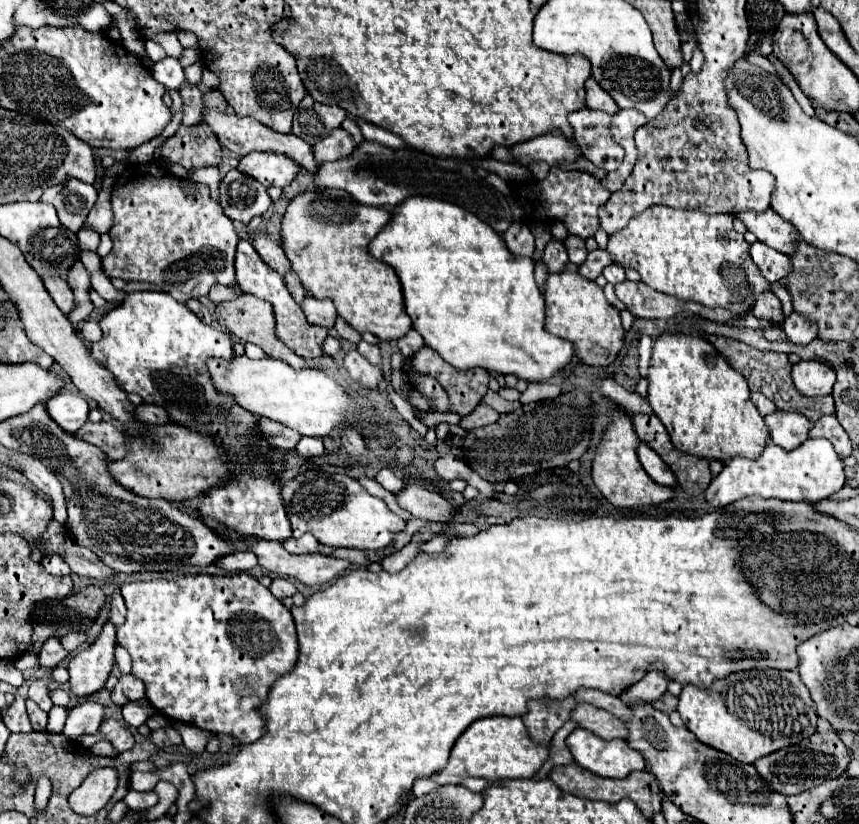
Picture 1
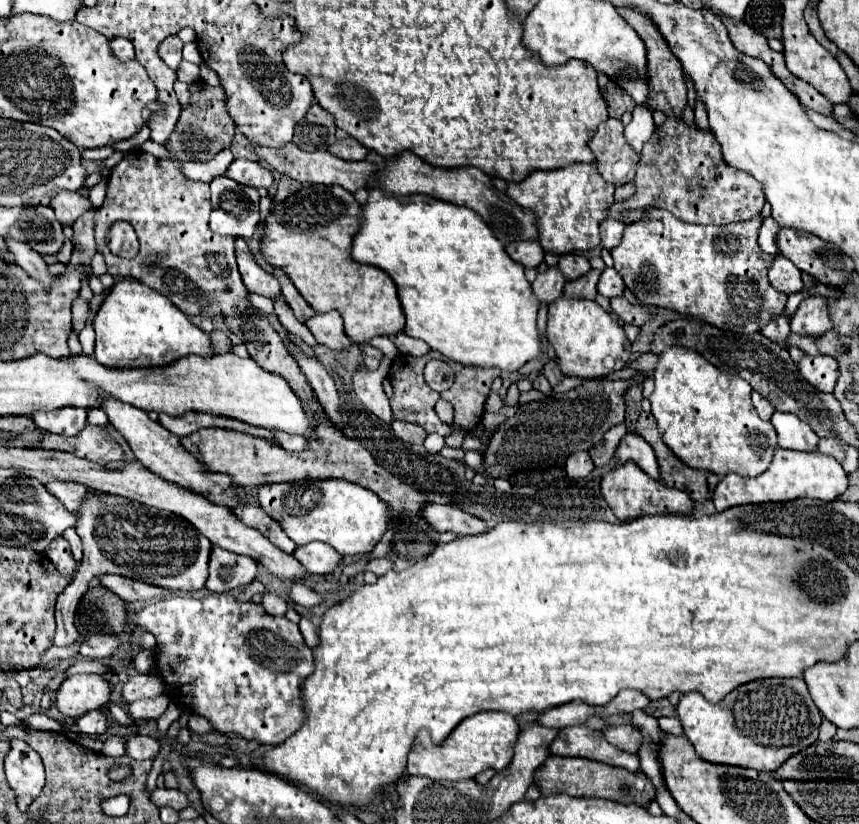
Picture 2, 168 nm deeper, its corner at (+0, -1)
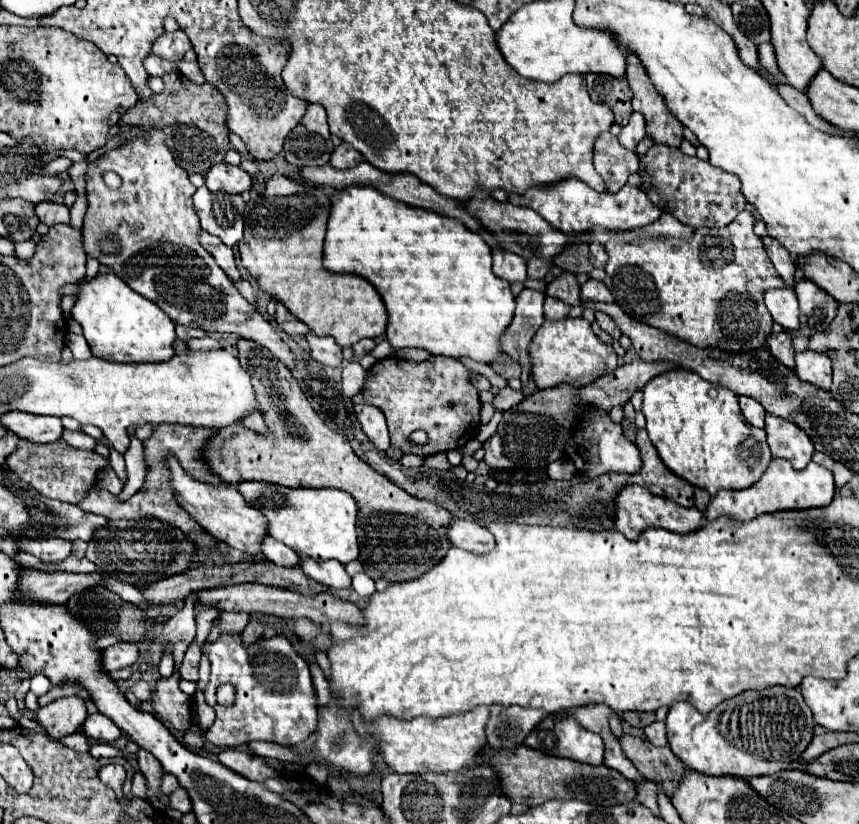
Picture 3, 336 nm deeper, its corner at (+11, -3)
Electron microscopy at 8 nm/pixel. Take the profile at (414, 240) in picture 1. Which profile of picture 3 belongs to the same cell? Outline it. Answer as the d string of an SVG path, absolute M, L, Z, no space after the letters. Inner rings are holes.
M354 186L354 190L340 190L332 196L332 206L330 206L330 218L328 218L328 230L326 230L326 242L324 242L324 268L334 272L334 274L356 274L362 276L364 280L368 280L378 294L382 296L386 310L388 310L388 342L392 344L394 350L398 348L424 348L428 352L432 352L434 356L450 356L450 358L462 358L468 356L472 360L478 362L486 362L486 364L498 364L502 362L504 354L500 350L500 334L504 332L504 328L512 322L514 318L514 296L510 292L510 284L502 278L498 278L492 272L492 250L490 246L472 230L468 230L462 222L448 218L448 216L440 216L436 212L428 212L428 210L418 210L412 206L406 206L404 202L398 202L394 198L386 198L384 194L378 194L378 190L370 190L370 186Z

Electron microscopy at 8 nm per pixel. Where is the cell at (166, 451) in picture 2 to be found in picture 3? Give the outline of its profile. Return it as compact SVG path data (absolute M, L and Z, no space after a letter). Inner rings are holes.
M166 460L170 472L172 472L172 488L176 492L178 502L186 508L186 512L206 530L210 532L216 540L226 542L228 546L244 552L244 554L260 554L260 544L262 538L268 534L268 522L266 518L252 506L248 506L242 498L242 494L232 488L232 486L212 486L212 484L202 484L192 480L182 466L174 460Z

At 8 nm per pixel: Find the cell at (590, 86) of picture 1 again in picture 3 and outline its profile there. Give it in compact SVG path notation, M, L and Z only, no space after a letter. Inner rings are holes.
M586 74L584 76L590 98L598 104L606 104L618 116L618 124L624 126L632 114L632 90L626 78L614 78L608 74Z

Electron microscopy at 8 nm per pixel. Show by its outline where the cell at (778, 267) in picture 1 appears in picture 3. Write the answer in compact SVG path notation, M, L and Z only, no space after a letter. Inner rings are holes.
M786 286L778 290L768 290L764 300L774 322L778 322L784 330L798 330L798 300L794 290Z

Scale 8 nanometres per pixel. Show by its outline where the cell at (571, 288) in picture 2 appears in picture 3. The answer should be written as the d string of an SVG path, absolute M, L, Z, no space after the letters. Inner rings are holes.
M546 296L546 302L544 302L544 318L546 320L562 320L568 316L568 312L570 312L568 304L562 304L560 300Z

